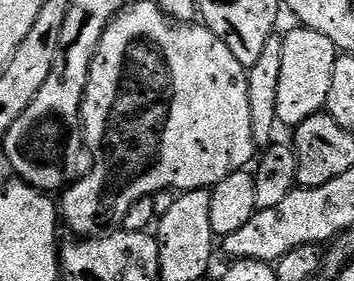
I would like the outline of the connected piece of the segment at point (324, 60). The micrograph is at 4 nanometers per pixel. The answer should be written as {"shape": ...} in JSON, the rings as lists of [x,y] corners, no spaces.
{"shape":[[[295,27],[288,34],[282,37],[282,79],[278,79],[278,111],[276,112],[277,122],[281,126],[289,125],[295,127],[306,119],[313,117],[315,113],[321,112],[326,103],[326,95],[330,95],[330,74],[334,71],[338,51],[326,35],[318,35],[318,31]]]}

